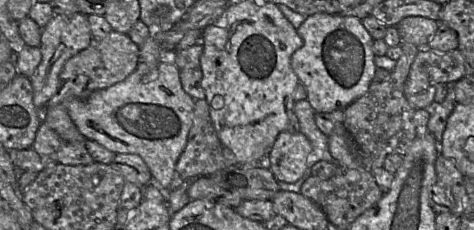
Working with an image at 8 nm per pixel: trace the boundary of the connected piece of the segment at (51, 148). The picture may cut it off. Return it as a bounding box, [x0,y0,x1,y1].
[32,122,95,165]

